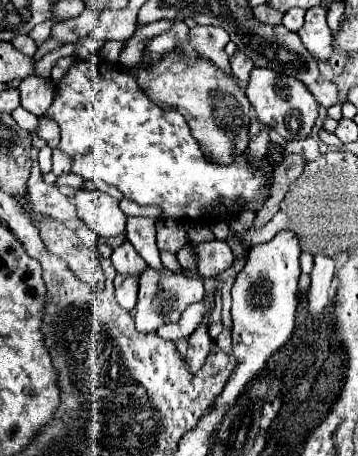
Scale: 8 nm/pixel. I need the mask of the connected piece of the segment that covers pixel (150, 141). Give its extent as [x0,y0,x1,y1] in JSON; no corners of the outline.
[45,59,273,221]

